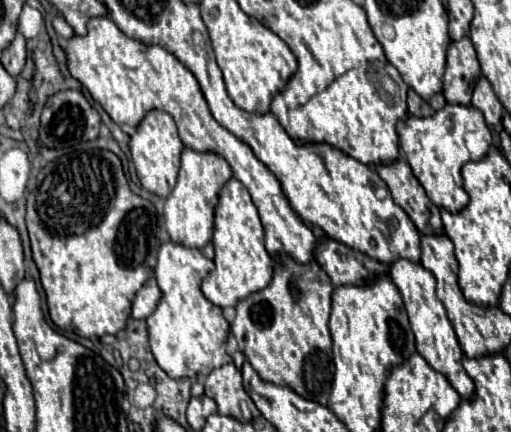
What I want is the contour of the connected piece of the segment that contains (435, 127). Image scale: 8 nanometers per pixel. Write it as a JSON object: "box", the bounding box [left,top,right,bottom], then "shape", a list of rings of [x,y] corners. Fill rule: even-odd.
{"box":[397,104,491,212],"shape":[[[445,104],[431,116],[415,118],[413,114],[407,114],[405,120],[397,122],[397,134],[399,148],[405,154],[415,178],[425,188],[429,200],[439,208],[459,212],[469,202],[469,196],[461,186],[461,166],[469,160],[481,160],[491,144],[491,132],[481,110],[475,106]]]}

